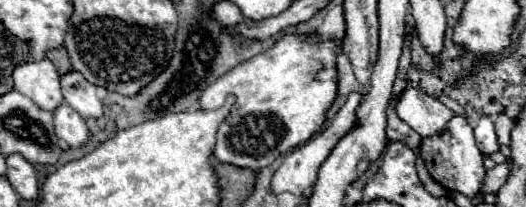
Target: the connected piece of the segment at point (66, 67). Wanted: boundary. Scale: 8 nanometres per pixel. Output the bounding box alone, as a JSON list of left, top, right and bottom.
[47,46,71,74]

